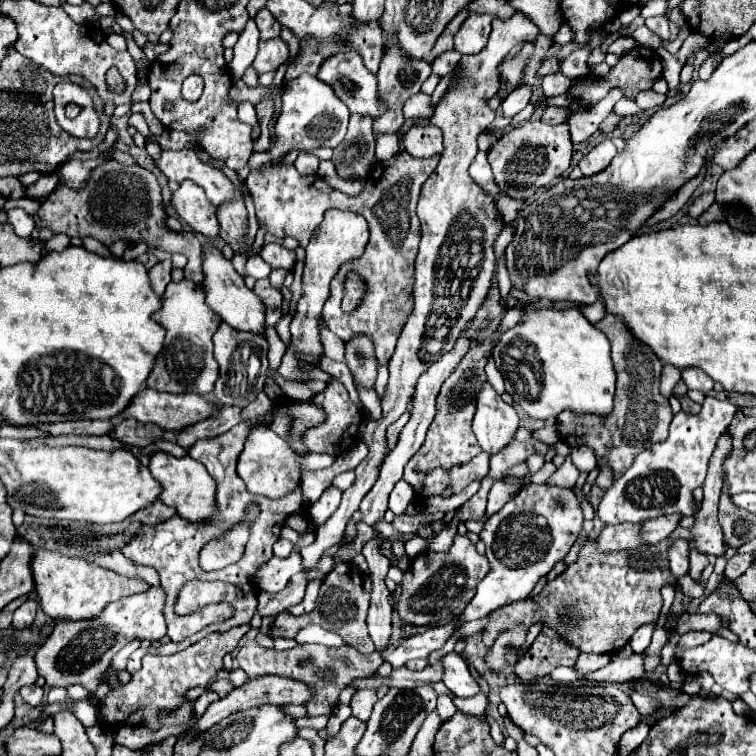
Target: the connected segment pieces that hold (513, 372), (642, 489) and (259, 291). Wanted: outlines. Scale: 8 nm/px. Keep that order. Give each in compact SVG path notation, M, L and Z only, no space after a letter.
M535 310L527 312L521 322L507 330L493 350L497 370L505 378L505 390L511 394L513 402L519 404L527 416L535 420L557 418L563 410L573 414L595 414L607 416L613 408L615 394L615 370L609 356L609 340L601 330L597 330L579 310Z
M707 396L699 414L687 414L683 410L675 414L669 428L669 438L643 450L635 458L631 468L603 494L597 510L599 518L605 524L621 524L651 520L655 516L673 512L679 512L683 516L693 514L695 504L691 492L693 488L703 484L715 442L730 425L735 412L737 408L731 402Z
M267 278L265 280L257 280L253 290L265 304L265 324L267 326L275 326L277 320L281 318L281 302L283 302L281 292L277 288L273 288Z

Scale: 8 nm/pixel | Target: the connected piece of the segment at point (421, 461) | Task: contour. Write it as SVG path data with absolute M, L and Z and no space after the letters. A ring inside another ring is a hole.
M491 334L481 344L475 344L465 354L461 364L453 370L453 374L441 386L441 392L437 396L437 416L429 426L429 432L427 432L427 438L425 438L423 446L407 462L405 474L403 474L403 478L409 484L413 484L417 498L419 498L419 490L421 490L421 484L423 484L423 476L429 468L437 468L437 466L451 468L453 464L469 462L473 456L477 456L481 452L481 446L477 444L477 438L473 436L473 430L471 430L471 420L473 420L473 414L475 414L477 394L481 390L481 384L487 380L483 368L487 364L485 358L493 348L493 340L495 340L495 336Z

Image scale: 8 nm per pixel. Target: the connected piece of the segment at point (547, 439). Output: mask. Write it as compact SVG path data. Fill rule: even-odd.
M555 424L535 430L532 437L546 443L547 445L554 444L561 440L561 436Z

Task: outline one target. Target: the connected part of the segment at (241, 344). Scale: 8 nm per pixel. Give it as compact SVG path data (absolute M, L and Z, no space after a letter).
M219 324L219 330L213 334L215 344L215 360L219 362L219 380L215 382L213 396L221 404L231 406L247 406L255 400L255 396L263 390L267 380L267 338L253 332L239 332L235 328L229 328L227 324Z

